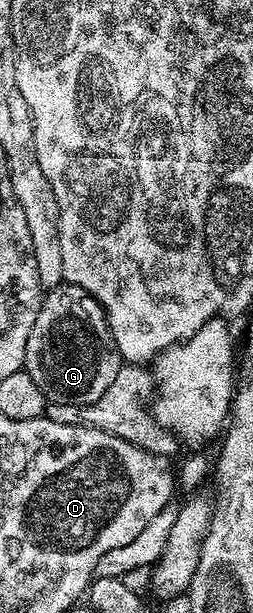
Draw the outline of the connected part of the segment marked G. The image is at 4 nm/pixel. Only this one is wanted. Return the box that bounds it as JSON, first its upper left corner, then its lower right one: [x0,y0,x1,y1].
[24,282,122,406]

